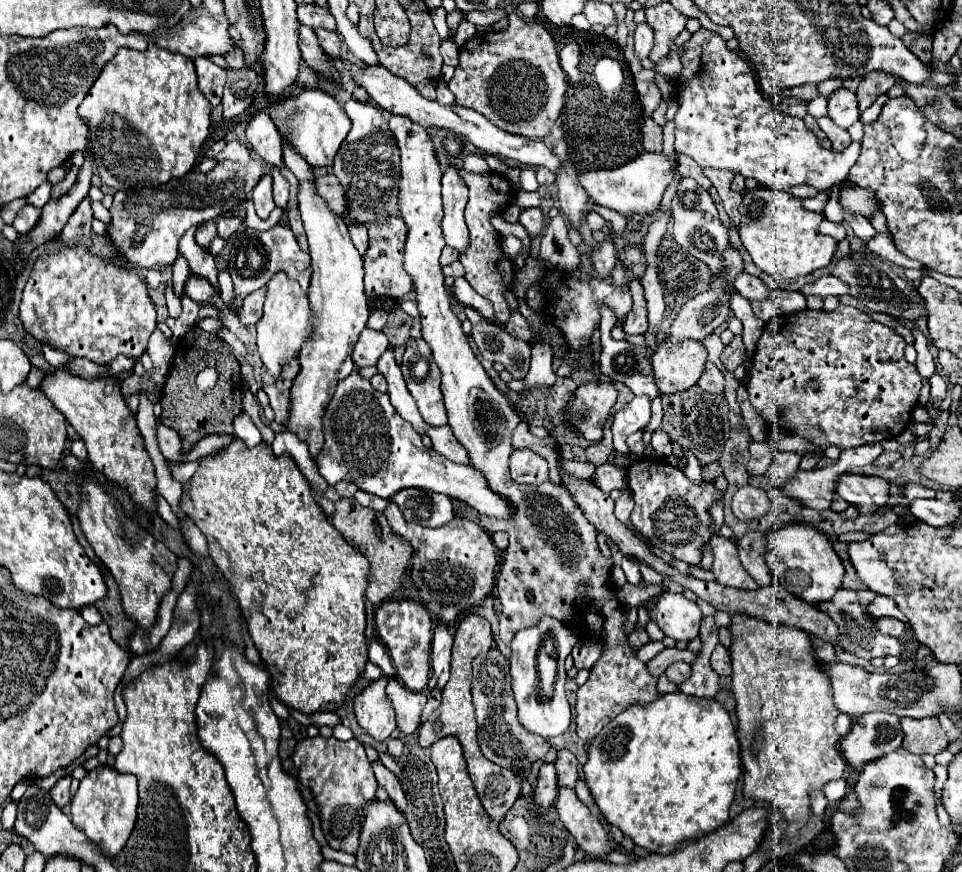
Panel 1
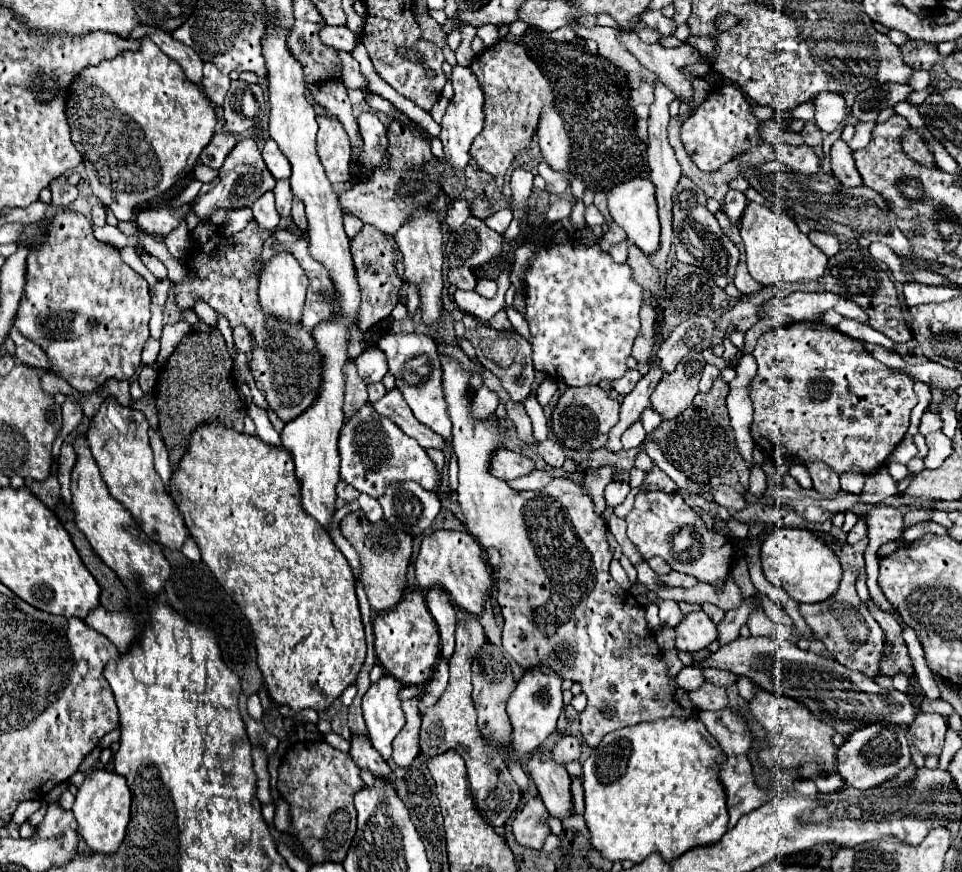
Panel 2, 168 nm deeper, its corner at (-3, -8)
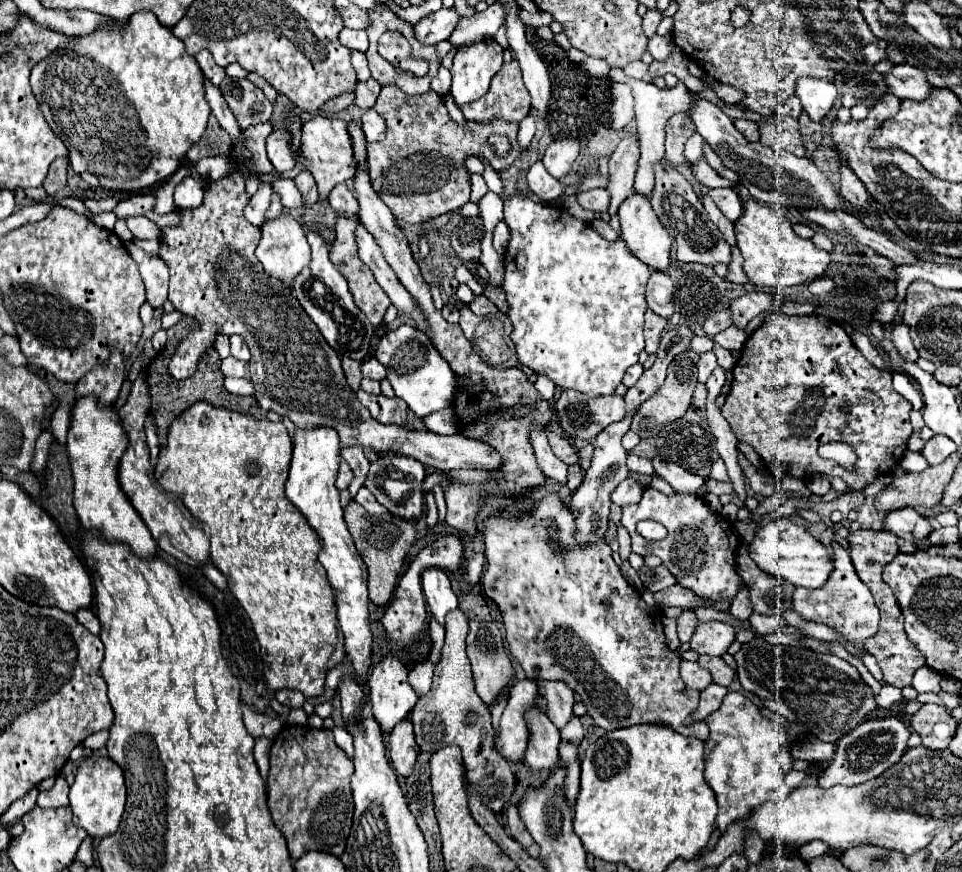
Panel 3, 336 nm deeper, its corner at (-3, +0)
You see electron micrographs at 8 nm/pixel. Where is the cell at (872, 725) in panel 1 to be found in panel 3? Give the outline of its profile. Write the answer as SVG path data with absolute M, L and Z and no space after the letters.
M881 718L881 720L867 720L859 724L851 734L845 734L837 746L835 756L825 768L825 772L819 776L821 788L831 786L857 786L861 782L867 782L879 774L883 774L889 766L899 762L903 752L907 750L907 738L911 736L909 728L899 718Z

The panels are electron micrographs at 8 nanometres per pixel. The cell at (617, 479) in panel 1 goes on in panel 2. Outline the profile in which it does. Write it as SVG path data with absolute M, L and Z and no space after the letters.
M615 480L611 484L607 484L605 488L605 500L607 500L607 506L615 508L617 504L621 504L625 500L625 496L629 494L629 484L623 482L623 480Z

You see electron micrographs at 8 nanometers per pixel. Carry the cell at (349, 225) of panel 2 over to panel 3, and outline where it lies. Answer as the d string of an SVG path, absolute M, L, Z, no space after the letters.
M339 184L335 186L331 192L329 192L329 204L333 210L337 210L339 214L357 214L359 206L357 206L357 198L347 190L345 184Z

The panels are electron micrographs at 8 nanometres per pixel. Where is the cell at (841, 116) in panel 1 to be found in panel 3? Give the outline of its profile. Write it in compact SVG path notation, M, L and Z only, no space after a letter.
M807 76L795 82L795 96L801 100L801 106L809 114L809 118L813 122L821 122L821 118L831 110L833 102L837 100L837 88L831 82Z

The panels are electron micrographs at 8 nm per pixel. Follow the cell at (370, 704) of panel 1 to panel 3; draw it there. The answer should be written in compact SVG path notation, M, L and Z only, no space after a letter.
M387 654L373 668L367 682L373 714L385 734L393 730L403 718L407 718L419 700L419 694L407 682L407 674L409 672L405 664L397 656Z

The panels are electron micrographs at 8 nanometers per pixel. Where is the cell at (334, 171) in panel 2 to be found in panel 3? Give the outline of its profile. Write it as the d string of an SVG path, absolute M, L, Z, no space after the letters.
M313 116L309 122L303 124L303 134L301 134L301 154L303 154L303 163L297 163L294 169L283 173L276 171L270 174L259 175L258 179L261 183L269 185L279 177L293 179L298 174L298 169L305 166L319 188L319 202L327 200L327 194L333 190L333 186L349 180L355 176L357 172L357 160L355 160L355 152L353 152L353 142L347 130L347 122L345 120L337 120L337 118L325 118L325 116Z

